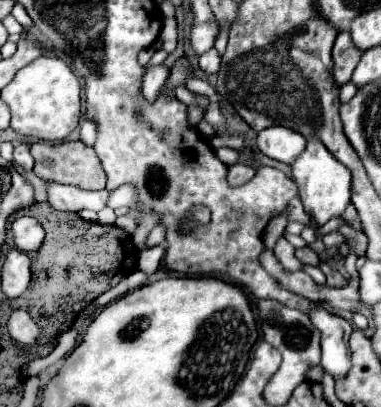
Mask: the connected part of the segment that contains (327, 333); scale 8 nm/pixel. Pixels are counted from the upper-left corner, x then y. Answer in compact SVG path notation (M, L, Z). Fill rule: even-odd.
M321 304L309 308L307 316L321 332L321 366L331 376L343 376L351 366L351 354L345 340L349 340L347 334L351 334L353 326L345 318L327 312Z

